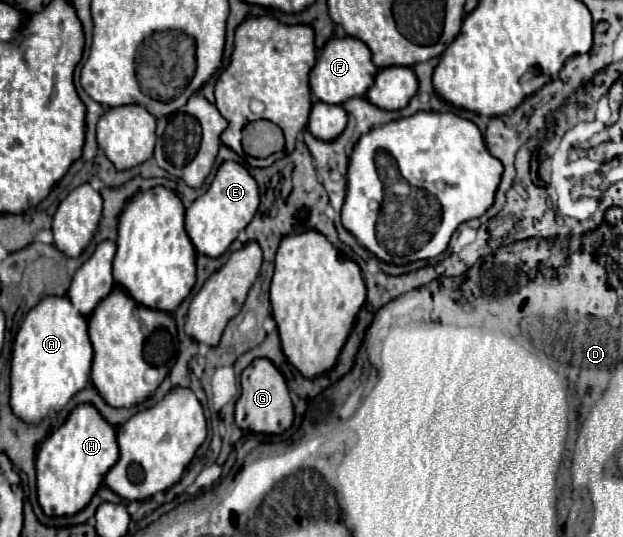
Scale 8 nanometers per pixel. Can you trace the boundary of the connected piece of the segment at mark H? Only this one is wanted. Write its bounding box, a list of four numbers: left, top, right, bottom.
[37,406,119,516]

